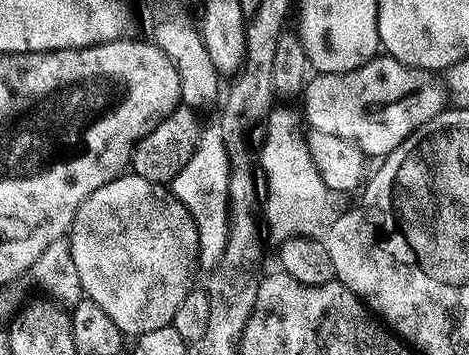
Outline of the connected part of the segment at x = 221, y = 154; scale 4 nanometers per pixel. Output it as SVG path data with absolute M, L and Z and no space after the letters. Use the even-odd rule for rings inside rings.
M221 140L199 141L192 160L180 168L180 172L168 183L169 189L188 208L198 229L198 252L201 261L217 263L226 246L226 223L228 221L227 182L230 179L230 161Z

